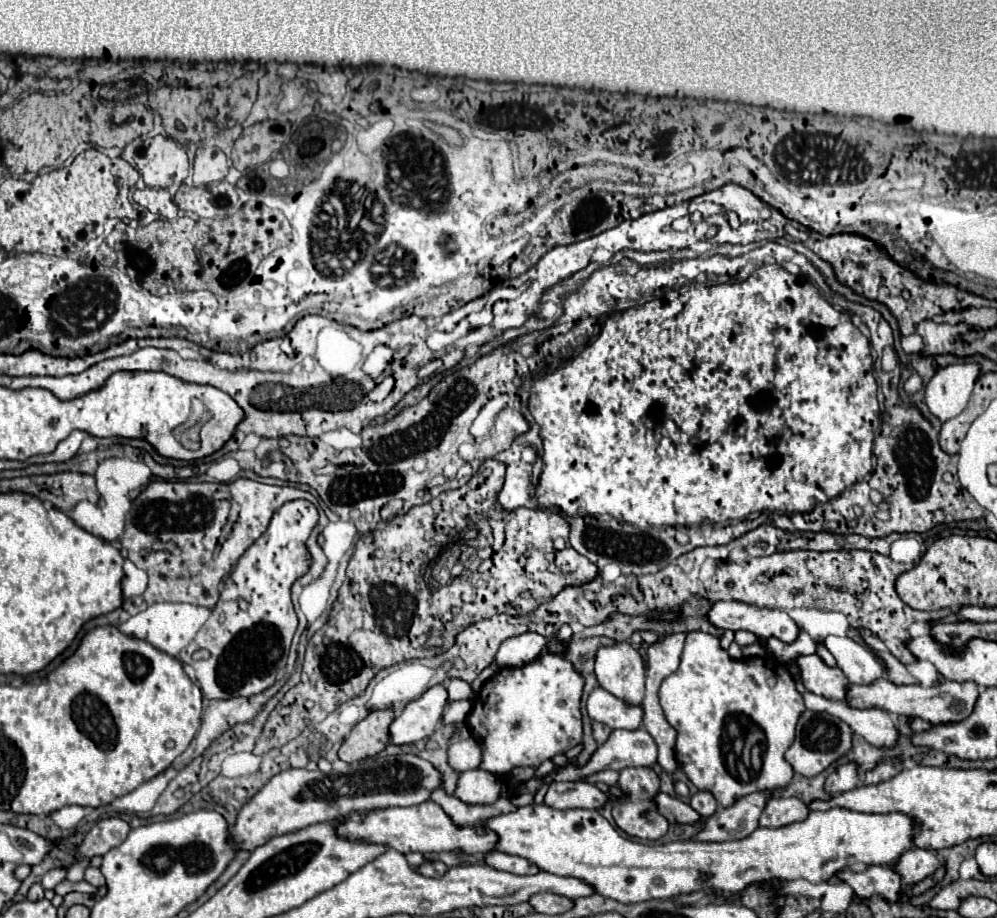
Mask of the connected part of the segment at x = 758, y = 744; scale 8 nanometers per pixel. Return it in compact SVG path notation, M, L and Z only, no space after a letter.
M690 632L686 636L682 662L678 670L662 682L658 696L668 724L678 732L674 750L680 768L698 790L708 790L718 804L728 808L746 794L790 784L794 770L784 760L784 752L792 746L796 722L806 708L786 666L768 656L730 660L726 650L720 648L720 638Z

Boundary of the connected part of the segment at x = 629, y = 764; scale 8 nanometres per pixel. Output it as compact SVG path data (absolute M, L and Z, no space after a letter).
M638 728L634 732L626 732L626 730L614 730L610 734L610 738L606 740L606 744L598 746L598 750L594 752L594 756L588 760L586 766L578 766L578 764L568 764L566 768L558 770L558 772L552 772L546 782L558 782L558 780L580 780L584 776L590 776L594 772L600 772L600 770L624 770L624 768L638 768L638 766L652 766L656 762L656 754L658 754L658 748L656 748L656 742L654 738L644 730L644 728Z

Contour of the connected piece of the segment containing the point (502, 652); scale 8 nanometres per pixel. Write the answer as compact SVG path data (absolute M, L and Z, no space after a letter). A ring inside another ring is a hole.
M526 632L522 636L508 638L500 644L500 650L496 654L496 664L500 668L528 664L530 660L538 658L544 652L547 641L544 636L534 634L534 632Z

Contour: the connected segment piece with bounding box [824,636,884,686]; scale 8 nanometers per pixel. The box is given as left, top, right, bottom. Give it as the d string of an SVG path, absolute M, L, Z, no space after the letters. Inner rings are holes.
M828 636L824 640L824 646L832 652L838 662L838 668L846 674L850 684L868 686L884 676L884 668L874 658L874 654L868 648L850 640L848 636Z

